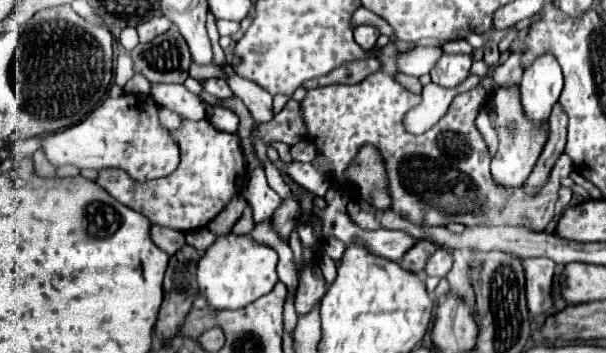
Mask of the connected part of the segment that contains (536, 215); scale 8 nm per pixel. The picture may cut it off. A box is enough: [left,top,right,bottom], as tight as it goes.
[301,44,573,230]

